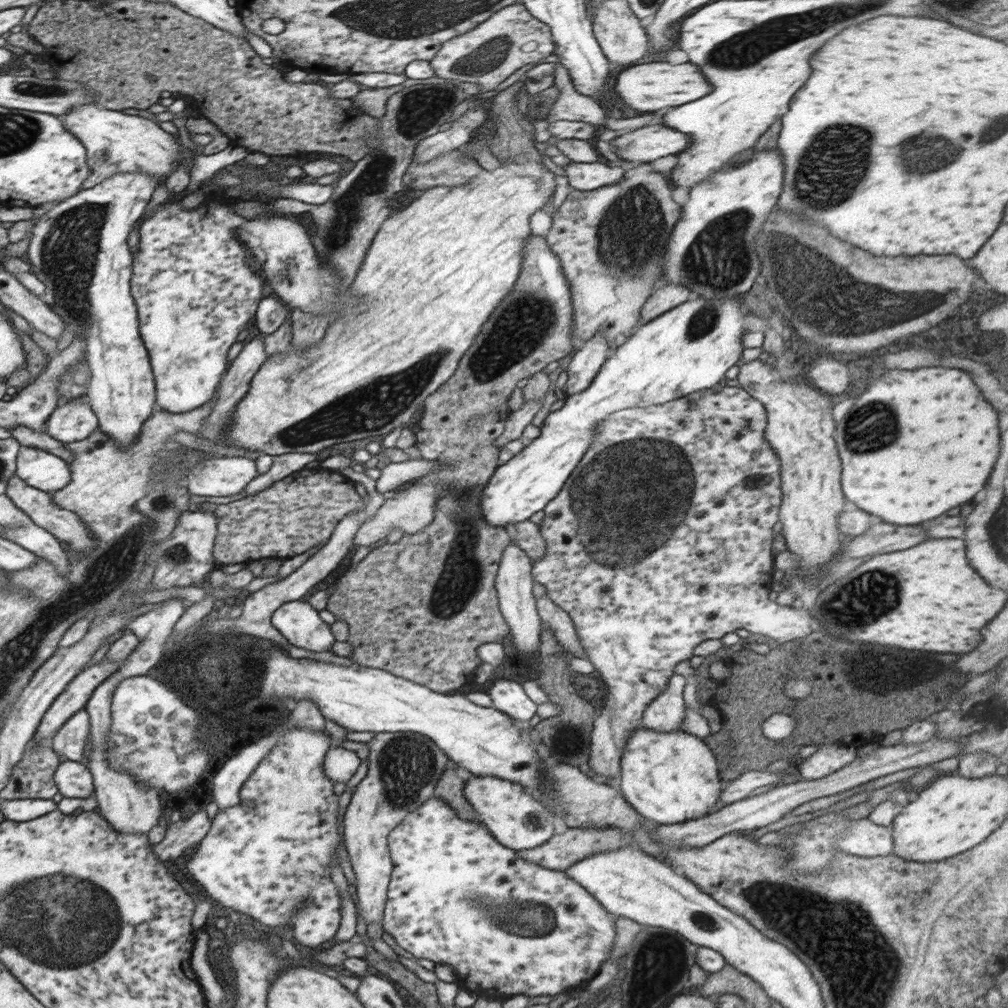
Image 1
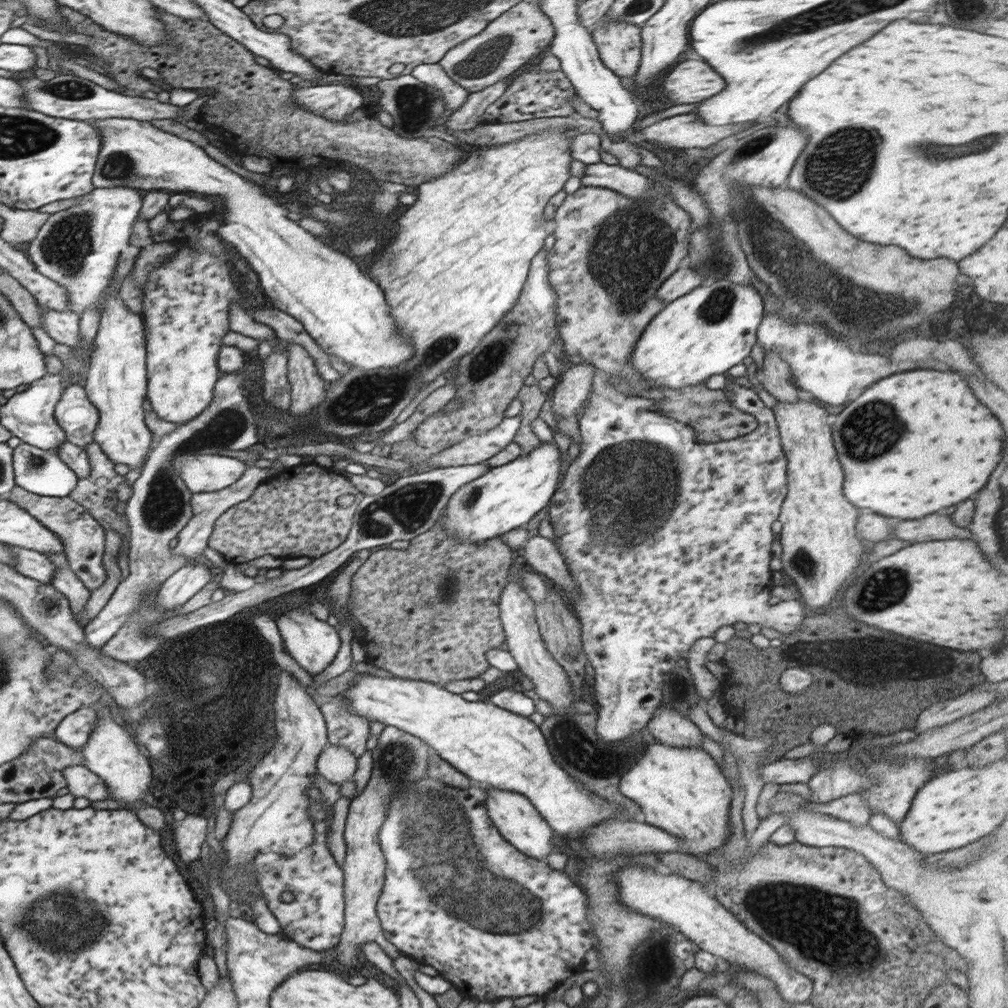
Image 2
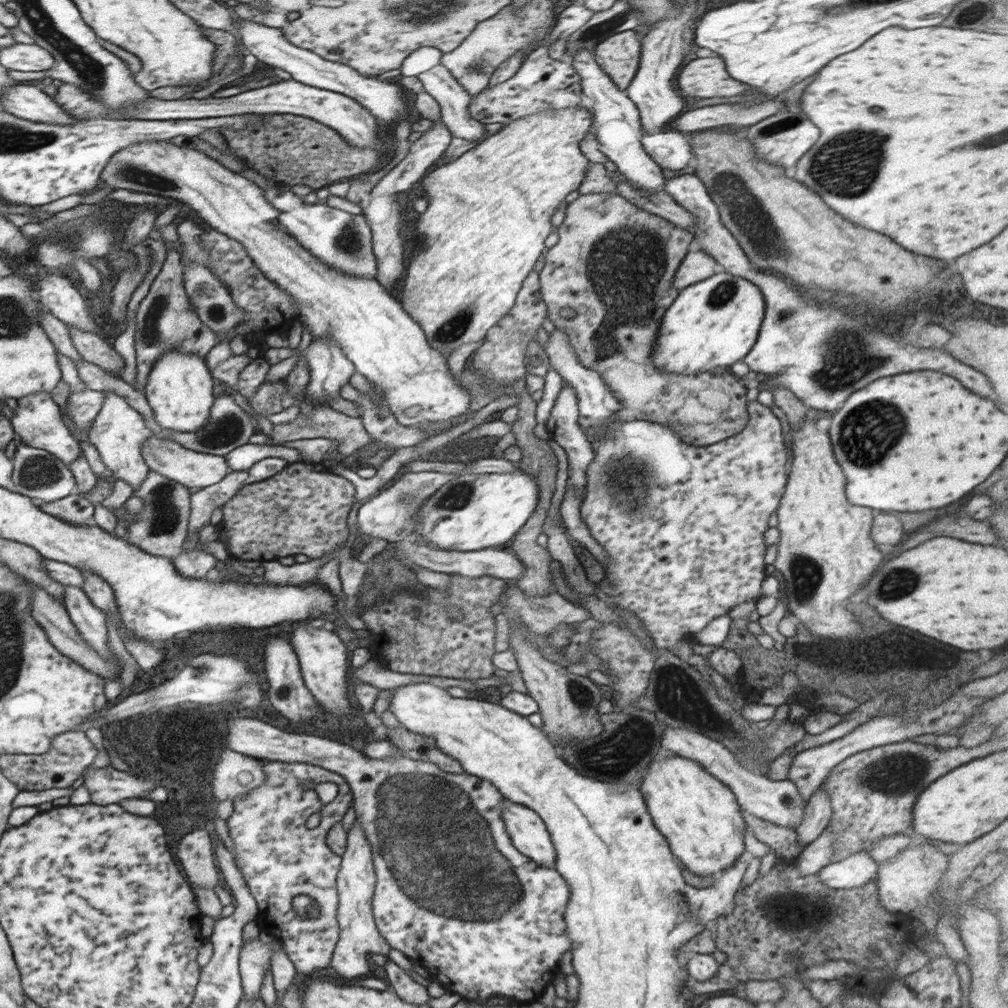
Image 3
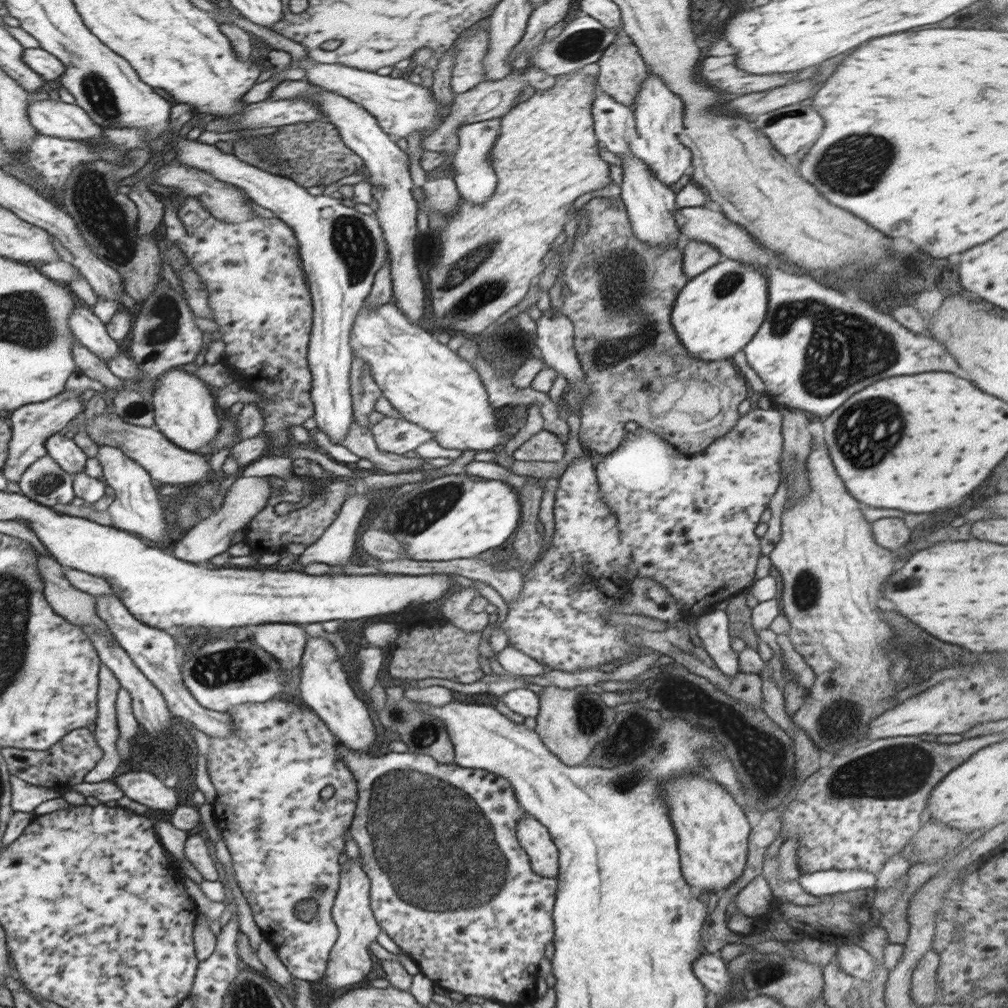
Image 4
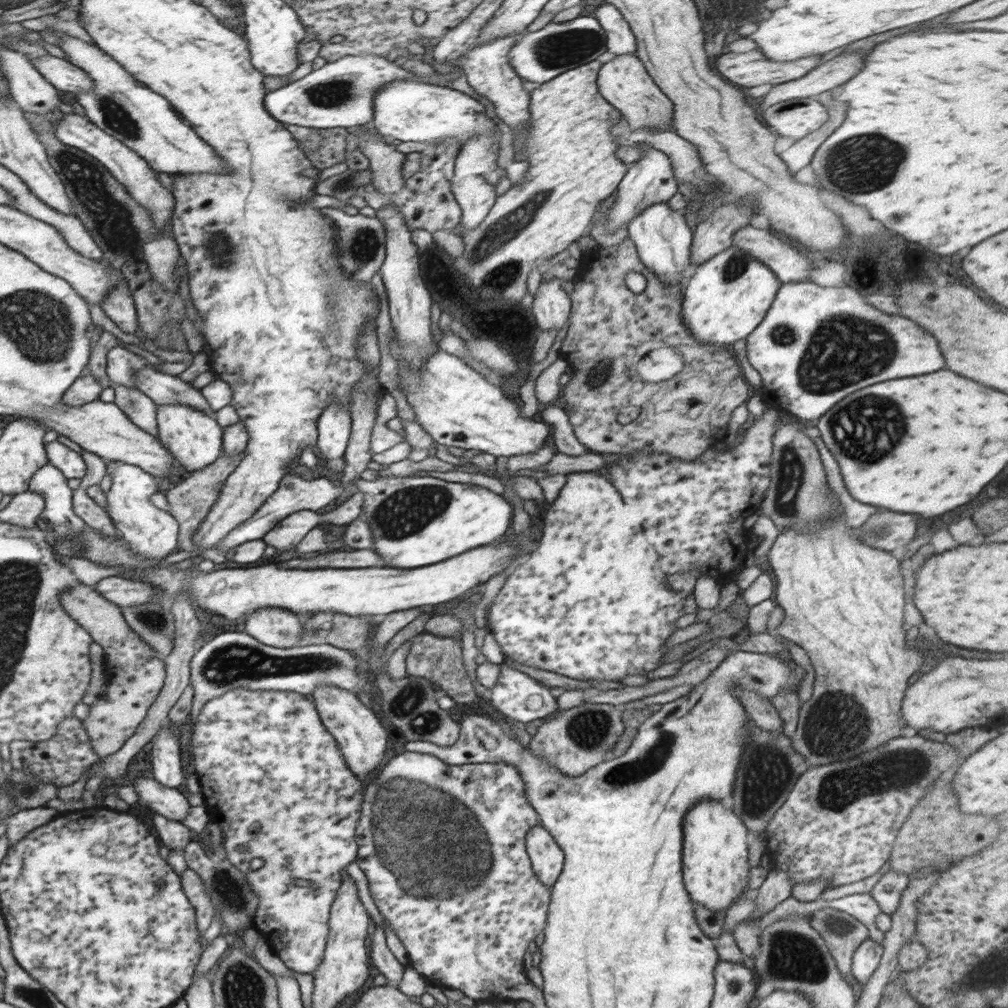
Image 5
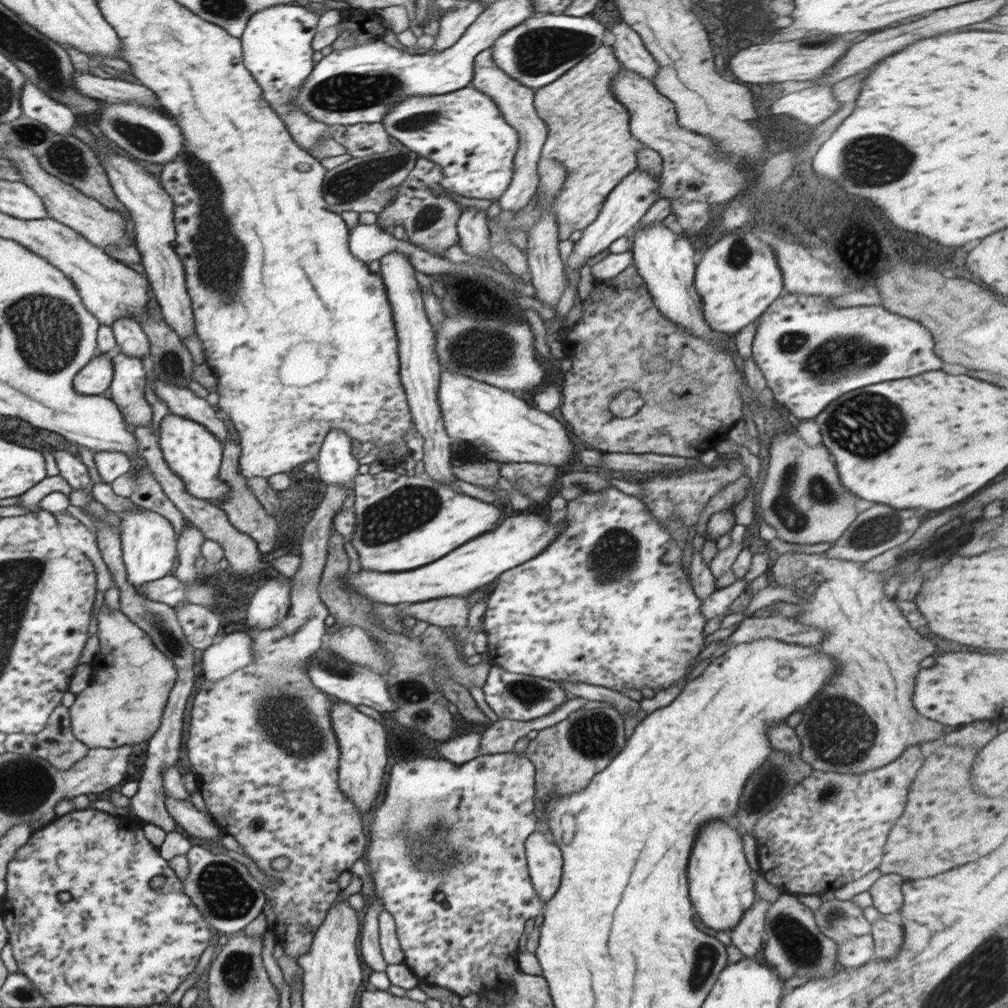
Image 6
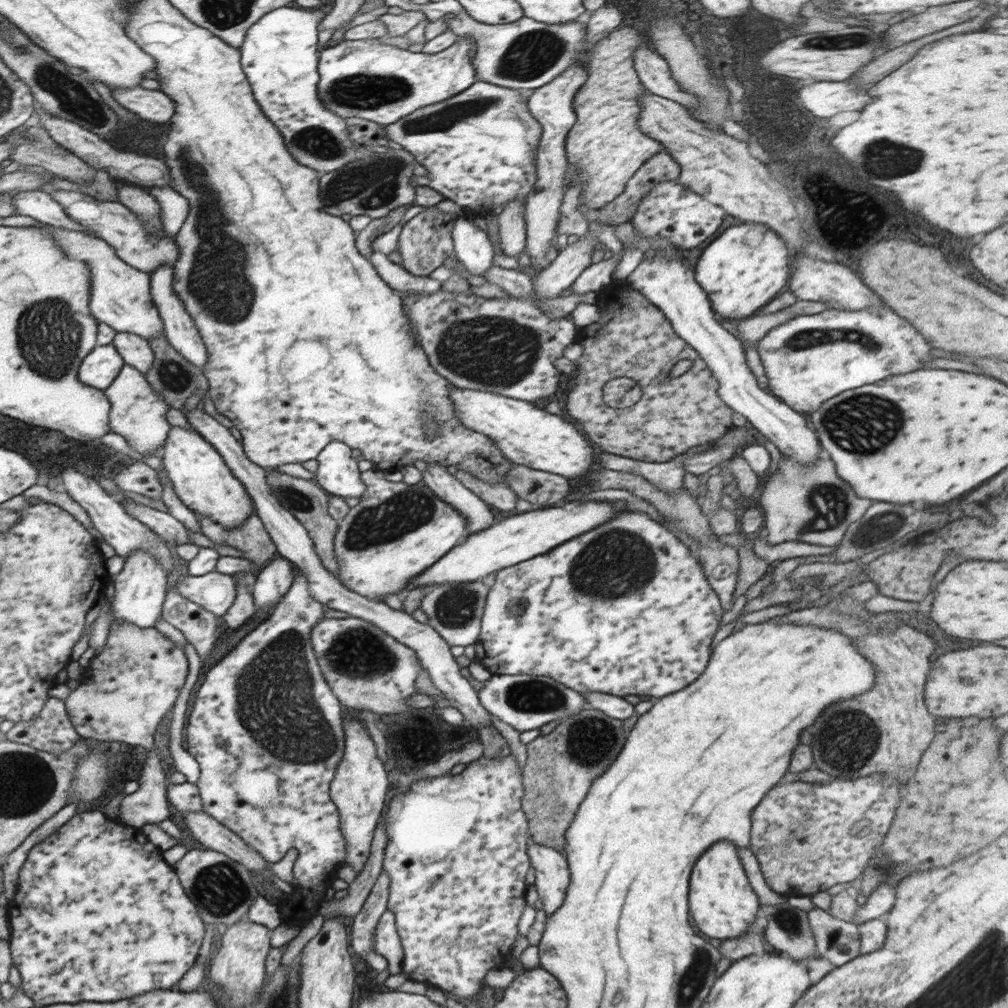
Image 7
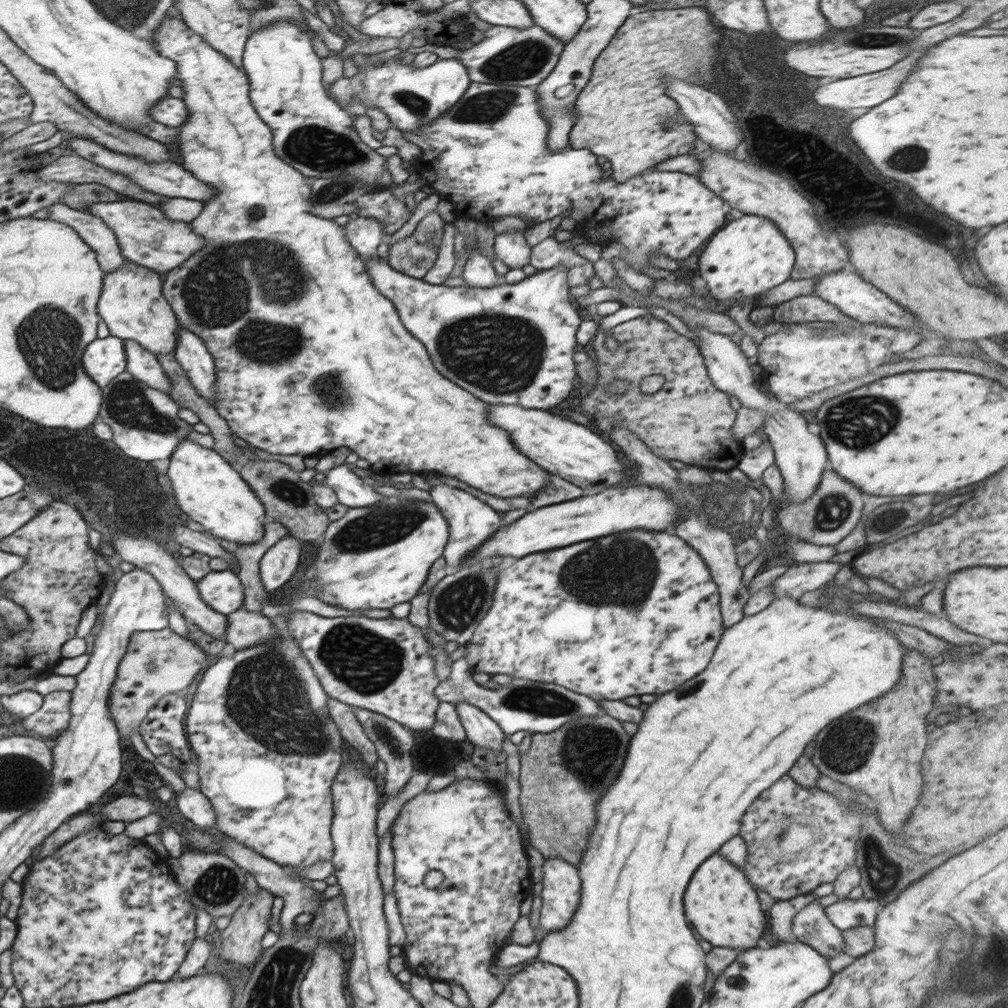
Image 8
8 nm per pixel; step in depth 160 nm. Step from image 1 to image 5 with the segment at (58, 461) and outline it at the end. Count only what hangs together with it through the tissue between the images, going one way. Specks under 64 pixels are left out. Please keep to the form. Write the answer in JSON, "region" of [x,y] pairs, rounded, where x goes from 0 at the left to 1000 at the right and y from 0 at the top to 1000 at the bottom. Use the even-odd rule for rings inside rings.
{"region":[[[48,459],[46,462],[42,462],[40,466],[34,468],[34,472],[32,472],[27,486],[37,488],[44,493],[45,505],[42,508],[42,515],[53,520],[53,523],[50,525],[50,531],[55,548],[63,552],[75,553],[80,552],[80,540],[78,540],[76,532],[80,529],[81,525],[87,522],[73,508],[71,494],[73,488],[67,484],[65,476],[58,464]]]}

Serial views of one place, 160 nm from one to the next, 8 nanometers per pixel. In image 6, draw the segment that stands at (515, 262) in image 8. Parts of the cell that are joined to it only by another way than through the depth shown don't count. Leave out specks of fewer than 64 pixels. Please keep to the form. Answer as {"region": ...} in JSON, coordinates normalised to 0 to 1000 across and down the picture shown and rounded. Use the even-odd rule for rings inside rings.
{"region":[[[482,49],[470,57],[470,77],[465,85],[473,87],[476,91],[483,93],[493,104],[497,114],[502,121],[514,131],[516,143],[509,159],[509,174],[504,187],[495,196],[498,209],[509,210],[511,213],[517,206],[520,206],[526,197],[533,190],[535,184],[534,157],[537,157],[537,149],[541,143],[544,133],[543,123],[534,115],[529,100],[531,88],[516,83],[508,77],[502,70],[492,65],[489,59],[488,49]]]}

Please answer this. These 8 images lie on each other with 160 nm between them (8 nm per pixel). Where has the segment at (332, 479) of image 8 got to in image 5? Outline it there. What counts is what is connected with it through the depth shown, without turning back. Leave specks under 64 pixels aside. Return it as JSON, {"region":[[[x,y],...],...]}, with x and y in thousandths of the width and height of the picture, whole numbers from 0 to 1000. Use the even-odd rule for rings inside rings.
{"region":[[[327,401],[314,418],[314,442],[319,452],[325,457],[325,463],[332,470],[343,464],[341,451],[348,432],[348,411],[341,407],[339,401]]]}

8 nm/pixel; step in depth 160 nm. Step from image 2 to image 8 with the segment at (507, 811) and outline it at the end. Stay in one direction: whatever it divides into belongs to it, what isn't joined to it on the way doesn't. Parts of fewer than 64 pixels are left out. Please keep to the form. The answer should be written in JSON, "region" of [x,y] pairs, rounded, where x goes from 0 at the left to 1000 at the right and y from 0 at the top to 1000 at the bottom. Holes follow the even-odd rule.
{"region":[[[543,851],[539,856],[538,865],[540,878],[538,883],[538,901],[536,910],[536,927],[543,927],[548,924],[558,923],[567,911],[574,896],[577,875],[575,874],[574,863],[568,857],[556,853],[556,851]]]}

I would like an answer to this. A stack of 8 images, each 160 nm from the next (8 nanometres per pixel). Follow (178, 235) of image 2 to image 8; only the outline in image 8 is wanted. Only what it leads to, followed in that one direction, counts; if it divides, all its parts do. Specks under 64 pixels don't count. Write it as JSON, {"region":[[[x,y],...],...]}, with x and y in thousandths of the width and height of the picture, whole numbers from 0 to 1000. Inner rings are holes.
{"region":[[[185,436],[177,439],[168,455],[166,473],[173,485],[175,501],[191,522],[214,535],[227,536],[231,542],[250,540],[262,532],[261,520],[266,515],[263,502],[218,449]]]}

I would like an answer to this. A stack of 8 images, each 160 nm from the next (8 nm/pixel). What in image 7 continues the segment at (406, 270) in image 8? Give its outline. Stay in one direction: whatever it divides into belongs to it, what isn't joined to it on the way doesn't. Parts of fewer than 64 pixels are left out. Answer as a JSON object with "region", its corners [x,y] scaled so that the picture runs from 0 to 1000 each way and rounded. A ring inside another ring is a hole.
{"region":[[[433,203],[422,205],[415,213],[400,223],[396,234],[396,250],[400,256],[397,267],[403,267],[407,272],[424,274],[432,266],[438,264],[443,256],[451,252],[449,245],[449,220],[452,215],[437,209]]]}

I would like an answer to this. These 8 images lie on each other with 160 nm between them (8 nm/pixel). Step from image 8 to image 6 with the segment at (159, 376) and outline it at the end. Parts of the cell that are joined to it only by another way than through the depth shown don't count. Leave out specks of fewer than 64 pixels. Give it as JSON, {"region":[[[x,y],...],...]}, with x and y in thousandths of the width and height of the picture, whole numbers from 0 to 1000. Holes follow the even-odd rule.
{"region":[[[122,313],[115,317],[115,319],[110,323],[112,328],[112,333],[114,335],[116,347],[114,350],[125,351],[127,353],[132,353],[140,358],[149,351],[149,339],[148,335],[141,328],[140,321],[131,313]]]}

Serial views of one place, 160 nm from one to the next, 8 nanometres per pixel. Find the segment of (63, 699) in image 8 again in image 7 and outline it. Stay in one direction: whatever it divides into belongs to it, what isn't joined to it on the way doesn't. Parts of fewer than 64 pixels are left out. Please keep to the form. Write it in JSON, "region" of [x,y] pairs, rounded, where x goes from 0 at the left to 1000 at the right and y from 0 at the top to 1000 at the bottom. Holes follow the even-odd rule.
{"region":[[[49,691],[38,712],[15,718],[5,730],[7,734],[11,734],[12,736],[25,738],[36,744],[53,746],[54,748],[60,748],[64,744],[69,744],[79,733],[67,710],[64,695],[57,691]]]}

